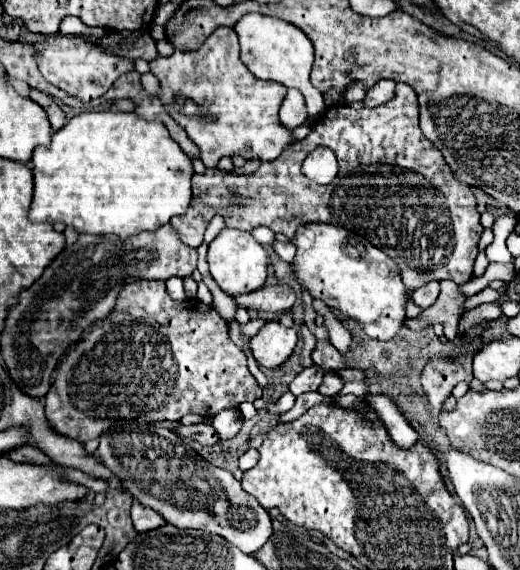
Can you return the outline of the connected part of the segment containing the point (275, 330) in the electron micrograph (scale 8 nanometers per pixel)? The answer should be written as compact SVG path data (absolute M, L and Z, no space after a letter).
M266 321L264 327L250 339L250 349L260 367L282 365L296 347L298 335L292 327L284 327L278 321Z

